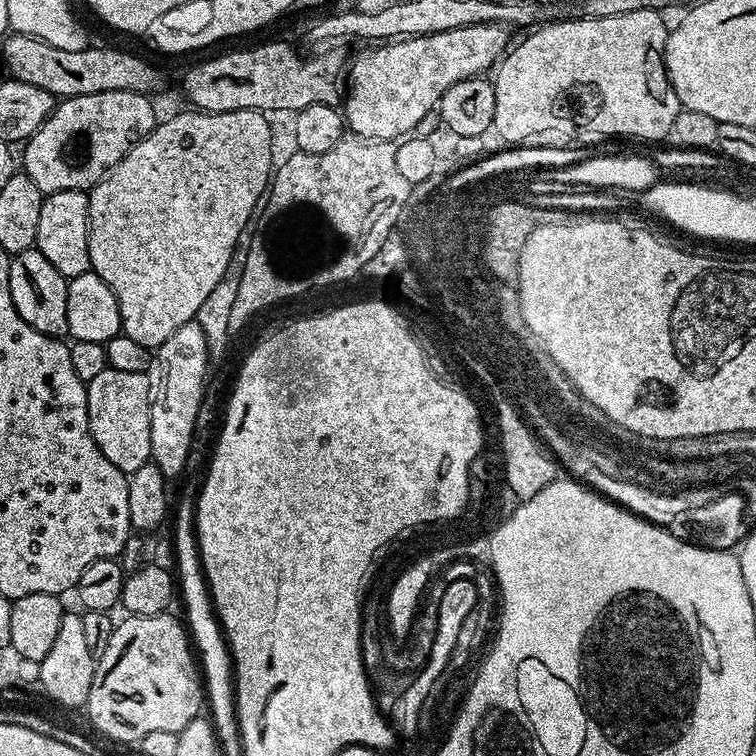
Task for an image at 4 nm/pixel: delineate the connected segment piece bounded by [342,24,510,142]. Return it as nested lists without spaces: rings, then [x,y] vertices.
[[[475,24],[462,26],[462,30],[446,30],[442,34],[393,39],[391,42],[369,47],[372,48],[369,52],[362,53],[350,64],[350,87],[342,104],[342,115],[347,127],[358,136],[393,142],[415,133],[419,129],[416,127],[431,112],[433,115],[437,111],[442,94],[446,94],[446,90],[454,86],[454,82],[479,77],[509,51],[508,32],[509,29],[502,24]]]

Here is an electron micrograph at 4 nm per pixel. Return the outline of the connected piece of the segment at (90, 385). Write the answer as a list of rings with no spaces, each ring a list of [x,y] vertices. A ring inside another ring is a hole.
[[[107,368],[98,378],[87,381],[88,429],[102,454],[126,474],[152,460],[150,450],[150,406],[152,381],[148,372],[126,374],[126,370]]]

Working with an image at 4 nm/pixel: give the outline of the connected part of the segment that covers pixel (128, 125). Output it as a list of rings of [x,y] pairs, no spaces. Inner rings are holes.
[[[110,90],[61,99],[52,116],[23,145],[22,170],[42,193],[90,190],[140,140],[151,134],[158,115],[143,92]]]

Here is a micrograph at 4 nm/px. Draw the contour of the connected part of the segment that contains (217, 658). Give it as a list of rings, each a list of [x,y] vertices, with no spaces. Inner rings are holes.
[[[191,527],[177,530],[176,556],[180,559],[181,577],[179,576],[179,579],[182,581],[182,596],[184,592],[184,600],[188,603],[189,621],[187,620],[187,623],[190,625],[190,636],[198,649],[199,659],[202,661],[202,672],[206,677],[207,695],[211,699],[212,696],[216,699],[216,708],[220,711],[220,717],[215,717],[214,720],[215,727],[221,733],[223,733],[222,731],[235,733],[238,728],[238,720],[234,715],[234,680],[230,675],[230,652],[226,647],[221,625],[214,615],[214,605],[210,599],[209,589],[206,587],[202,561],[198,555],[198,541]],[[182,579],[184,579],[184,584]]]

